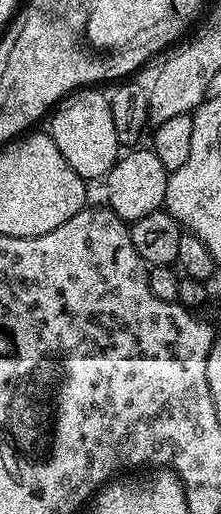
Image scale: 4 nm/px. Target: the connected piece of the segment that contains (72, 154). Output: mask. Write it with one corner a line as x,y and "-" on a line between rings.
83,87
67,93
48,117
48,132
52,143
60,147
60,155
64,155
68,167
72,167
72,171
84,179
105,178
120,156
116,127
112,123
110,98
100,90
98,87

